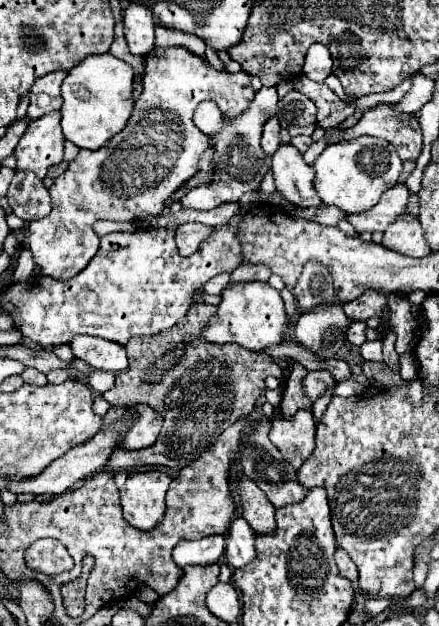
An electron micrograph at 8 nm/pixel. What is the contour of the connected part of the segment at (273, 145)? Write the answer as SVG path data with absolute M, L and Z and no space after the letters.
M274 116L264 126L262 150L264 150L264 154L272 156L280 148L280 144L282 144L282 140L280 140L280 122L278 122L278 116Z

